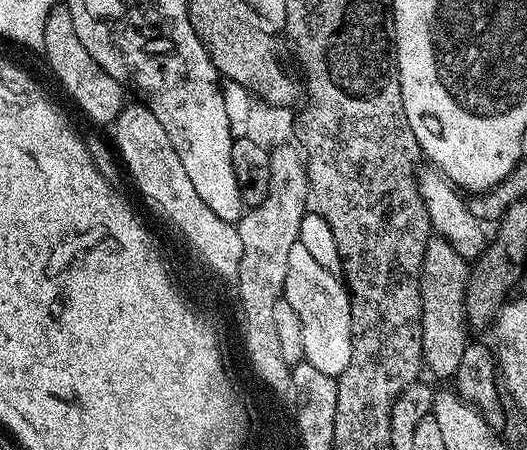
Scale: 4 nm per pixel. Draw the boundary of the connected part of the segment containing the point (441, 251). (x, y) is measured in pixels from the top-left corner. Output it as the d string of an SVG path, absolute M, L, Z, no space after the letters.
M443 236L429 239L420 267L420 325L422 326L422 364L436 376L455 377L458 362L470 342L470 329L464 318L464 299L470 275L469 261L463 260Z

